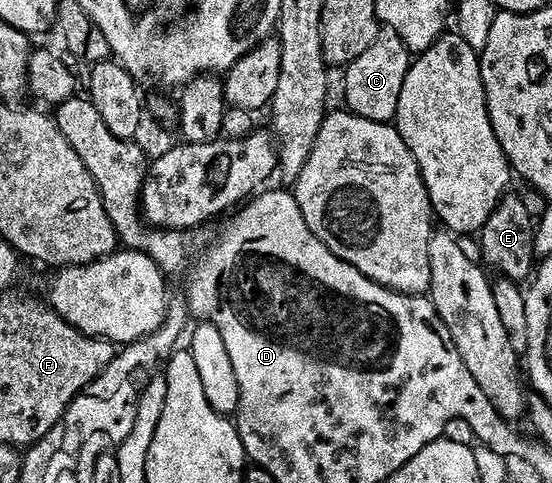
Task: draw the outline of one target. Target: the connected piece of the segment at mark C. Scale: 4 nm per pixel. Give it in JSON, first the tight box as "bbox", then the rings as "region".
{"bbox":[344,29,411,124],"region":[[[382,29],[375,37],[371,49],[363,53],[354,63],[344,68],[345,103],[344,106],[354,115],[367,121],[392,124],[397,118],[399,93],[403,93],[403,81],[407,81],[411,53],[399,37],[399,33]]]}

